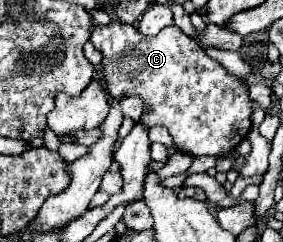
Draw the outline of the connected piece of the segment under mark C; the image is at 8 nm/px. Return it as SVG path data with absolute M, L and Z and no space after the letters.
M112 20L106 26L92 26L90 42L102 52L102 76L110 96L140 96L150 112L142 114L142 122L148 128L164 126L180 152L190 156L224 156L234 150L250 132L252 122L252 100L248 96L246 82L226 72L216 60L212 60L192 38L188 38L178 26L166 26L158 36L146 38L134 26Z

